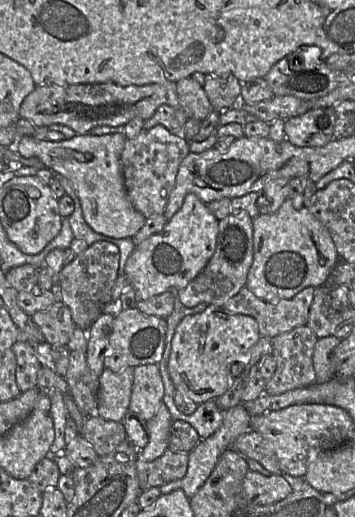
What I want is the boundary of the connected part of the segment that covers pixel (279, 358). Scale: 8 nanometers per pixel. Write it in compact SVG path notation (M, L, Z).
M307 325L273 338L276 371L266 382L265 394L280 395L316 383L313 356L318 337Z

